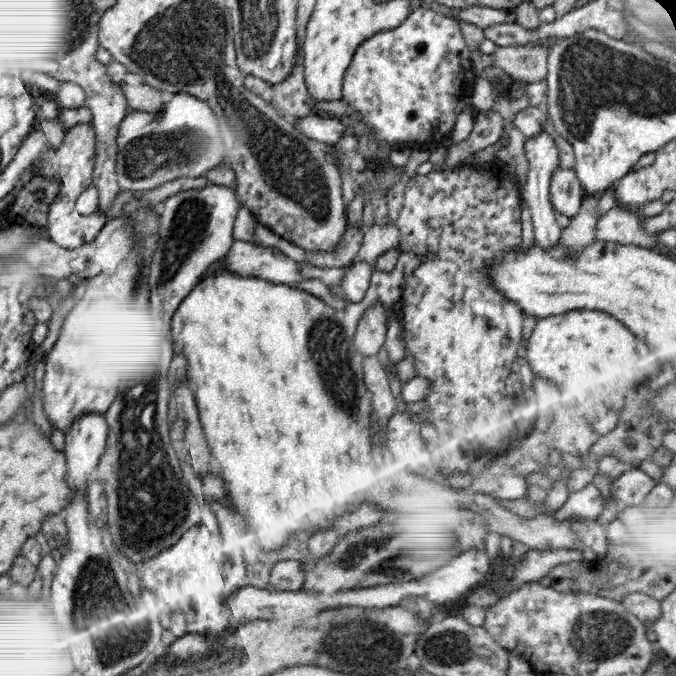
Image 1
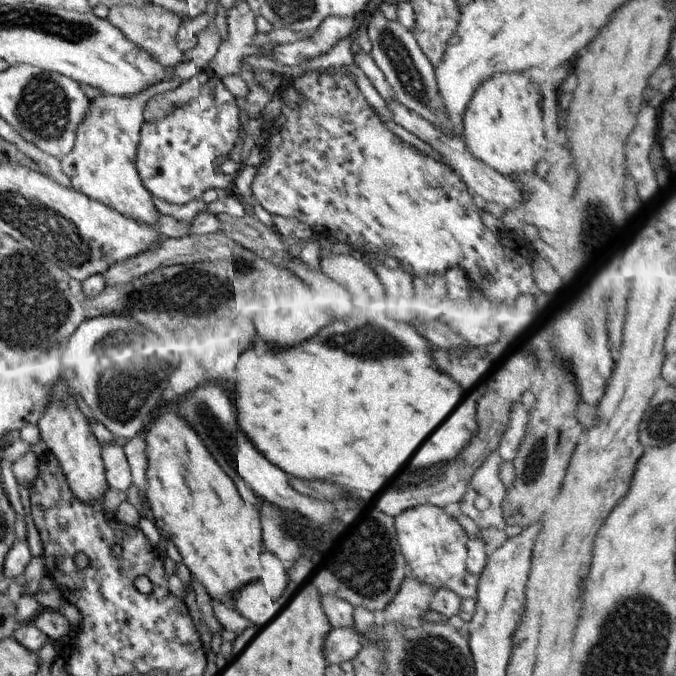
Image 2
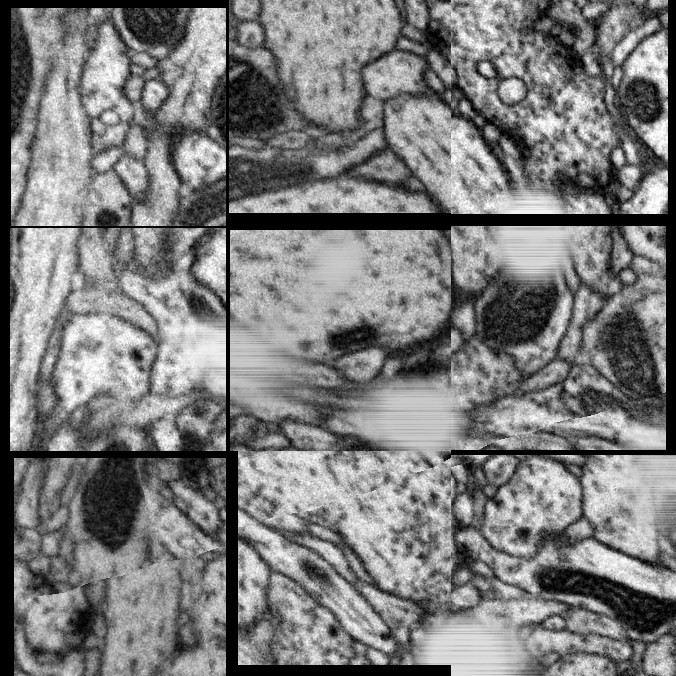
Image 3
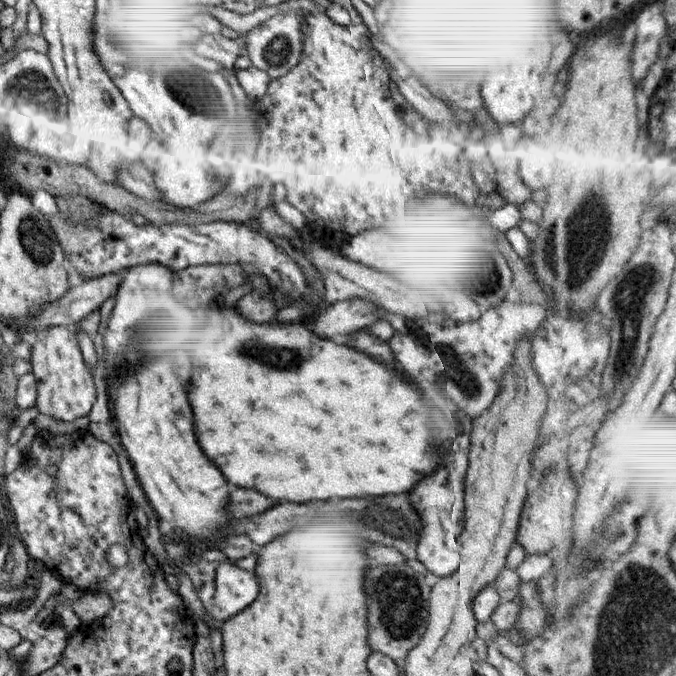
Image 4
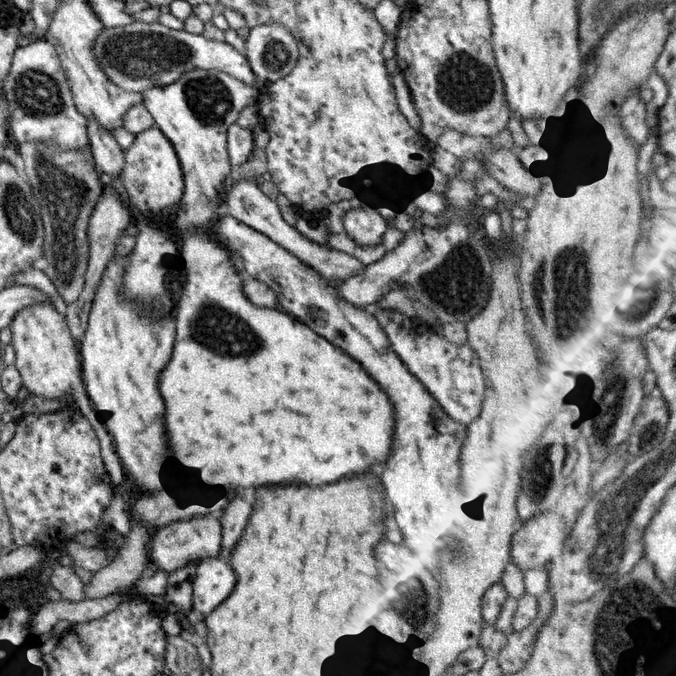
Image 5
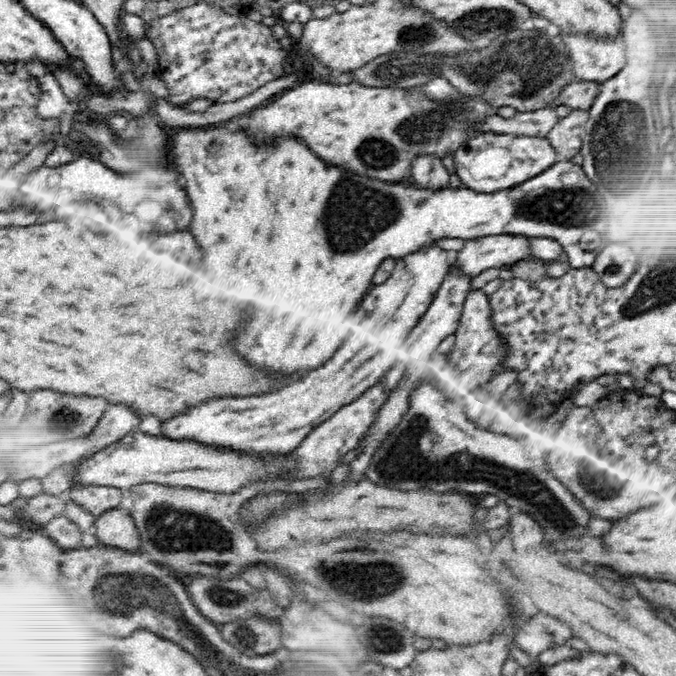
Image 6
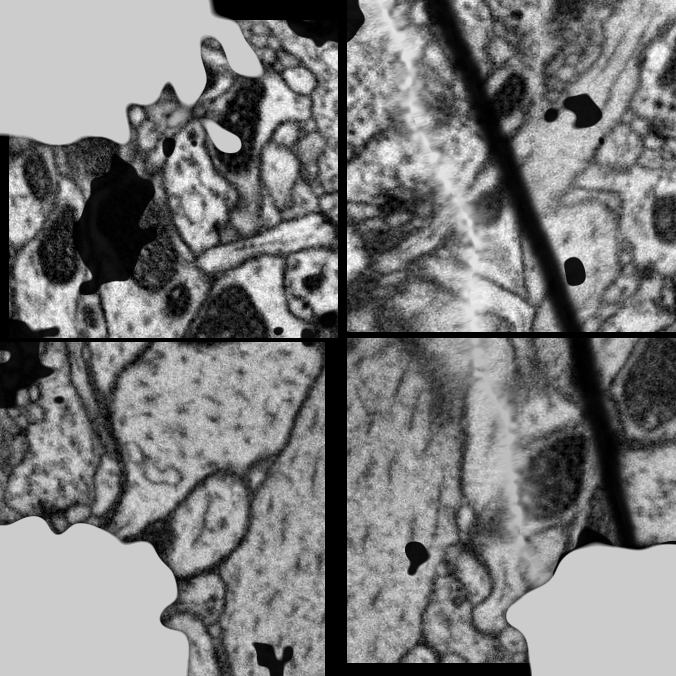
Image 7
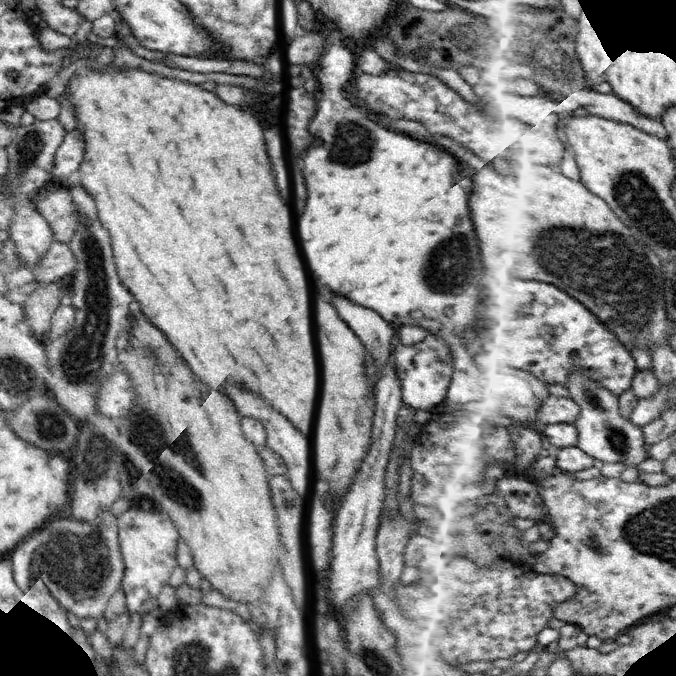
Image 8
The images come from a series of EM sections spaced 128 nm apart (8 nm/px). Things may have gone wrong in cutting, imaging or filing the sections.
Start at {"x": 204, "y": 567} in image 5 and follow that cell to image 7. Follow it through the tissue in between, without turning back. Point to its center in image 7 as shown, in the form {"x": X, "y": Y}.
{"x": 202, "y": 595}

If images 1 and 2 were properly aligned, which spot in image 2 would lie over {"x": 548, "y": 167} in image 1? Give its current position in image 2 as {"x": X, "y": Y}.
{"x": 330, "y": 55}

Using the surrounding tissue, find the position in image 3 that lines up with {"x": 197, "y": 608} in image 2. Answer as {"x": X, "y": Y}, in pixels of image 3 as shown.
{"x": 438, "y": 54}

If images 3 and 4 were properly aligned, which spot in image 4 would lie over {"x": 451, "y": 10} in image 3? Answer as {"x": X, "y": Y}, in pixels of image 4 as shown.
{"x": 156, "y": 644}

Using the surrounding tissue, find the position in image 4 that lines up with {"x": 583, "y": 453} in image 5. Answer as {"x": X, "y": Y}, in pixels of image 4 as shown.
{"x": 587, "y": 447}

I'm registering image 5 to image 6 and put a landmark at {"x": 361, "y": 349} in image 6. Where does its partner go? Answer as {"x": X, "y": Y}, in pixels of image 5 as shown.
{"x": 344, "y": 329}

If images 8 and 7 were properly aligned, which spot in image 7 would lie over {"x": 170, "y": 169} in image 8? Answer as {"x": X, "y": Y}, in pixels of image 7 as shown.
{"x": 319, "y": 592}

